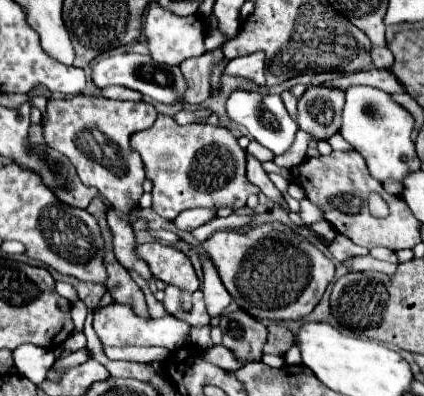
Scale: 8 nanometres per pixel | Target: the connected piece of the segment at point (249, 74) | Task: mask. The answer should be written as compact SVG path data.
M253 53L247 57L237 57L227 63L227 69L223 69L223 75L233 75L233 77L243 77L247 81L255 81L259 87L265 85L265 75L263 75L263 63L265 55L263 53Z

